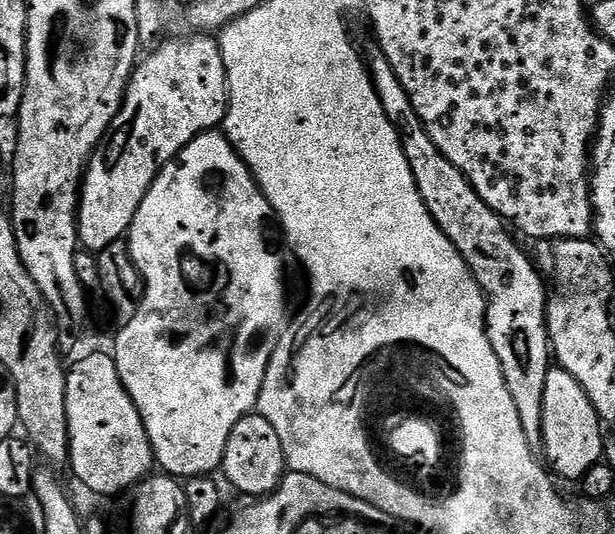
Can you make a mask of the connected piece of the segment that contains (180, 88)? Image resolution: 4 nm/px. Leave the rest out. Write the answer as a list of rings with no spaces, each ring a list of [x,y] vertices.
[[[206,33],[170,37],[159,42],[154,49],[146,60],[143,58],[135,66],[130,84],[126,86],[122,108],[110,122],[105,139],[86,163],[86,174],[82,176],[82,189],[78,196],[78,241],[91,253],[103,251],[108,245],[119,242],[129,232],[148,189],[164,165],[171,163],[180,149],[184,149],[184,145],[192,142],[197,135],[215,130],[226,118],[226,70],[217,38]]]

